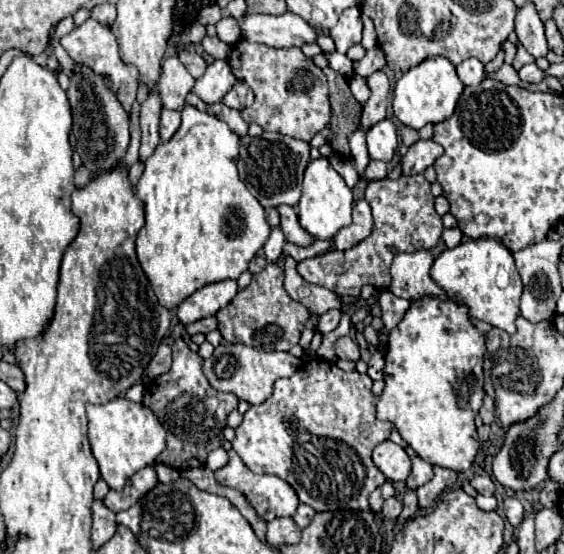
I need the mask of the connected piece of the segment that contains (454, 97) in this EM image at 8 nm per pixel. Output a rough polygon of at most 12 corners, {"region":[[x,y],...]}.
{"region":[[438,55],[394,87],[394,115],[422,129],[448,119],[462,95],[454,65]]}

